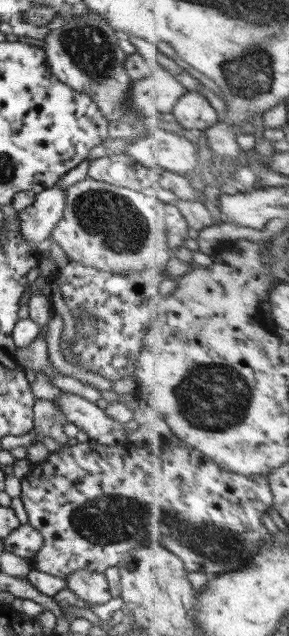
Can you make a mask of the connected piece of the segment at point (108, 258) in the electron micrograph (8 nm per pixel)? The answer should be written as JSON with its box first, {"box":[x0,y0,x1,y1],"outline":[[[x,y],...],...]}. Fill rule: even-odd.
{"box":[51,177,177,274],"outline":[[[87,177],[65,190],[63,217],[55,225],[51,240],[59,243],[68,258],[104,272],[127,274],[127,271],[143,271],[153,266],[162,269],[177,255],[169,243],[168,206],[163,198],[132,191],[131,186],[116,187]]]}

